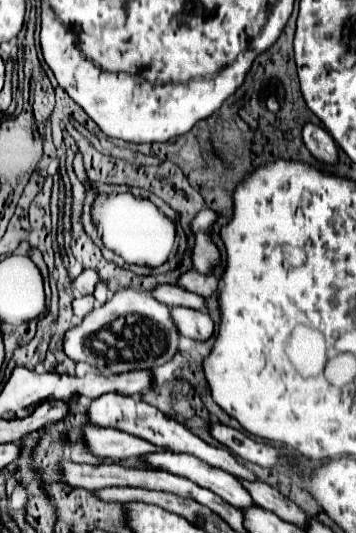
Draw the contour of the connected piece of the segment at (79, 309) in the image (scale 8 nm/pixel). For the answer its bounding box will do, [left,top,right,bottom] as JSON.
[73,296,95,318]

